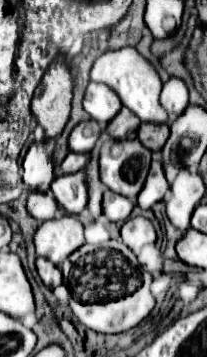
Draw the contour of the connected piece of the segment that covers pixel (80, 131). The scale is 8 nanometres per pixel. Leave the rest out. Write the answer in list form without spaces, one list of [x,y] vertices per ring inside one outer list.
[[[94,119],[78,123],[72,129],[70,139],[68,139],[70,151],[74,151],[74,153],[88,153],[90,149],[94,149],[96,141],[100,139],[100,133],[102,133],[102,127]]]

